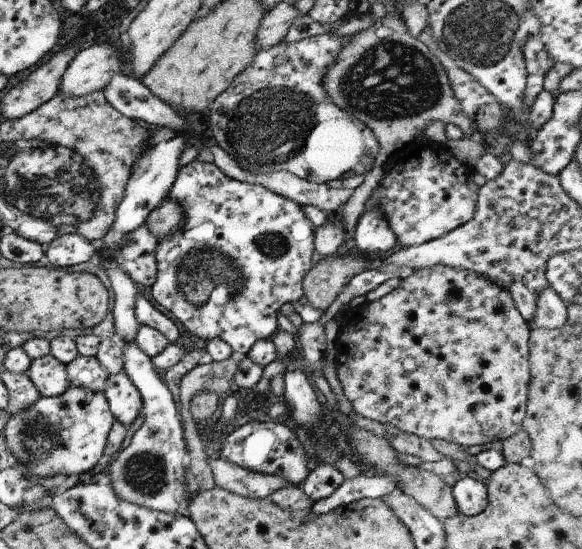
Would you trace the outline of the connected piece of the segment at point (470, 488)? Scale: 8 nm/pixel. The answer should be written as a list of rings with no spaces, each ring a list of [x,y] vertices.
[[[470,474],[451,486],[452,498],[457,513],[462,516],[474,516],[482,512],[488,504],[485,482]]]

